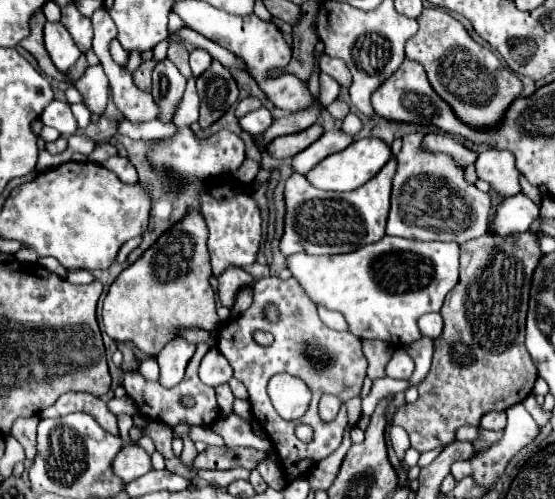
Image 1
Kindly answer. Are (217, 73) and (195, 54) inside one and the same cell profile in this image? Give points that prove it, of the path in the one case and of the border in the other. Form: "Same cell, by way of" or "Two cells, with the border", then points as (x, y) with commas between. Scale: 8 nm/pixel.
Two cells, with the border (195, 78), (199, 77), (202, 73), (204, 73), (204, 71), (206, 71), (206, 69), (210, 67), (213, 60)

